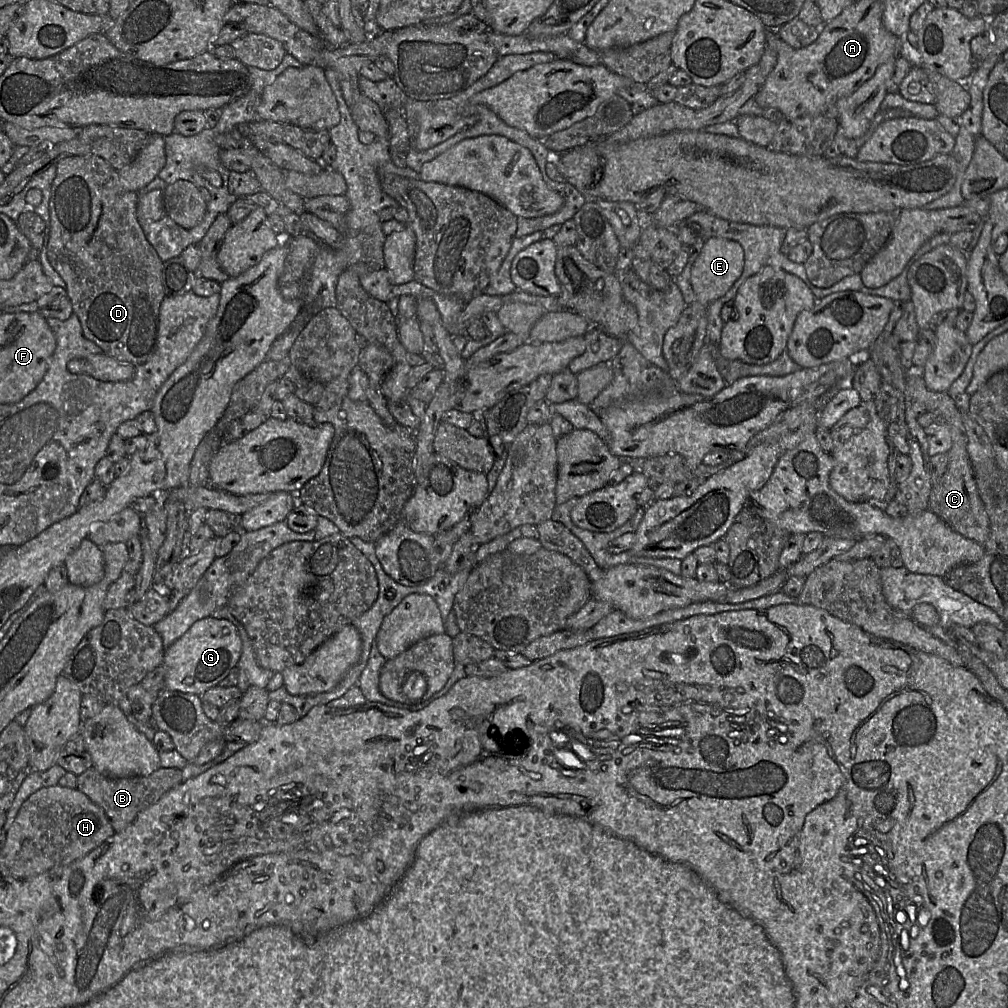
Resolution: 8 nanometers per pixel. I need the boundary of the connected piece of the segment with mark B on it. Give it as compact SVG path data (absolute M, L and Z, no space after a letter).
M91 767L77 776L77 789L92 802L101 807L115 832L130 825L143 810L157 803L173 787L182 783L182 770L177 768L159 768L148 776L129 776L112 778Z

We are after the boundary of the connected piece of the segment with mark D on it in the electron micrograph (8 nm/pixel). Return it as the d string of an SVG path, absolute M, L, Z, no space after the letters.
M86 154L64 158L57 163L51 186L47 246L48 261L66 284L67 296L84 337L99 346L107 356L135 367L145 363L156 348L159 309L166 297L161 282L163 262L139 225L137 201L138 194L127 190L118 172L101 157Z

